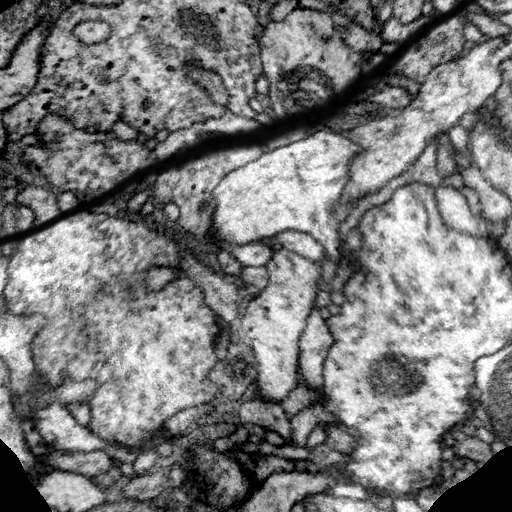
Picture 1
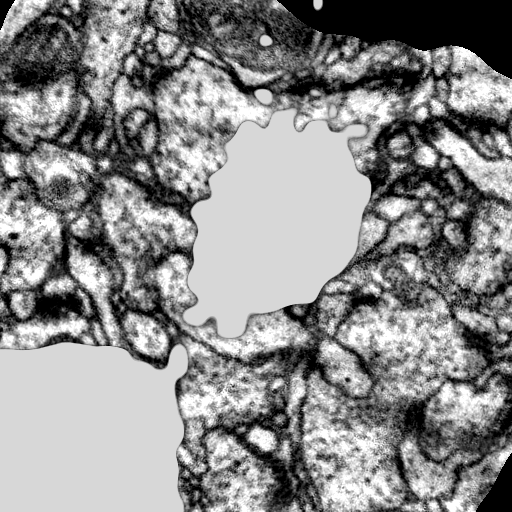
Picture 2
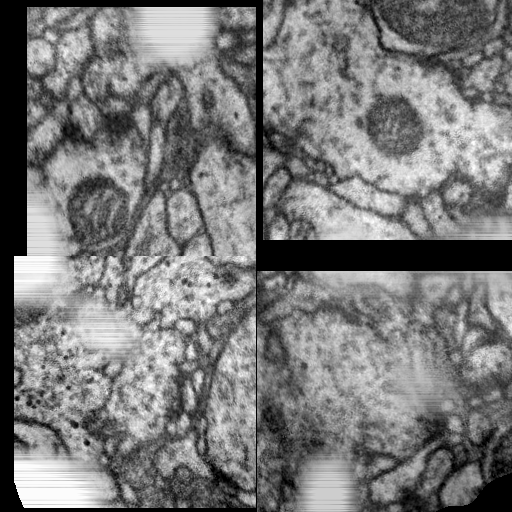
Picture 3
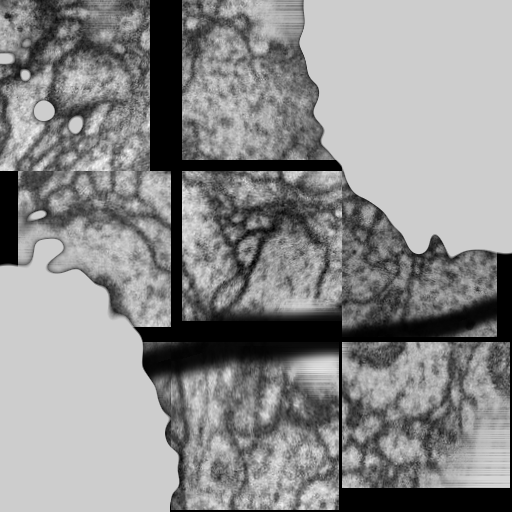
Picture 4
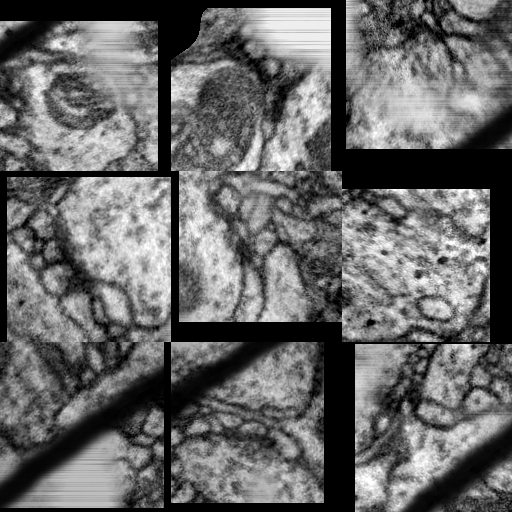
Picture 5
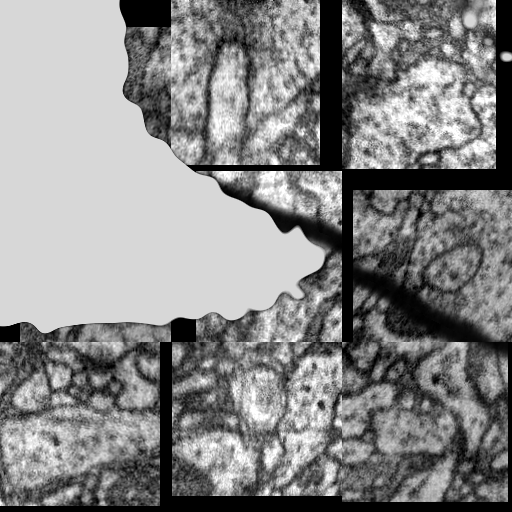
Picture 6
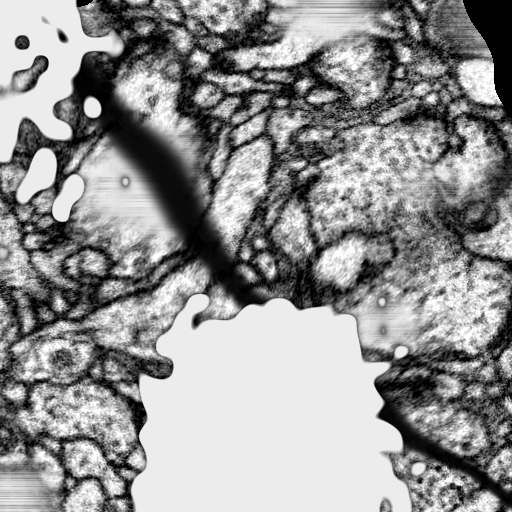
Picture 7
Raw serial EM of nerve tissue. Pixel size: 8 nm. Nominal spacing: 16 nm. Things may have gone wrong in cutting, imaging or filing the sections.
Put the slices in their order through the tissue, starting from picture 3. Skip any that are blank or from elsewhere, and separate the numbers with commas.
3, 1, 5, 4, 7, 2, 6

